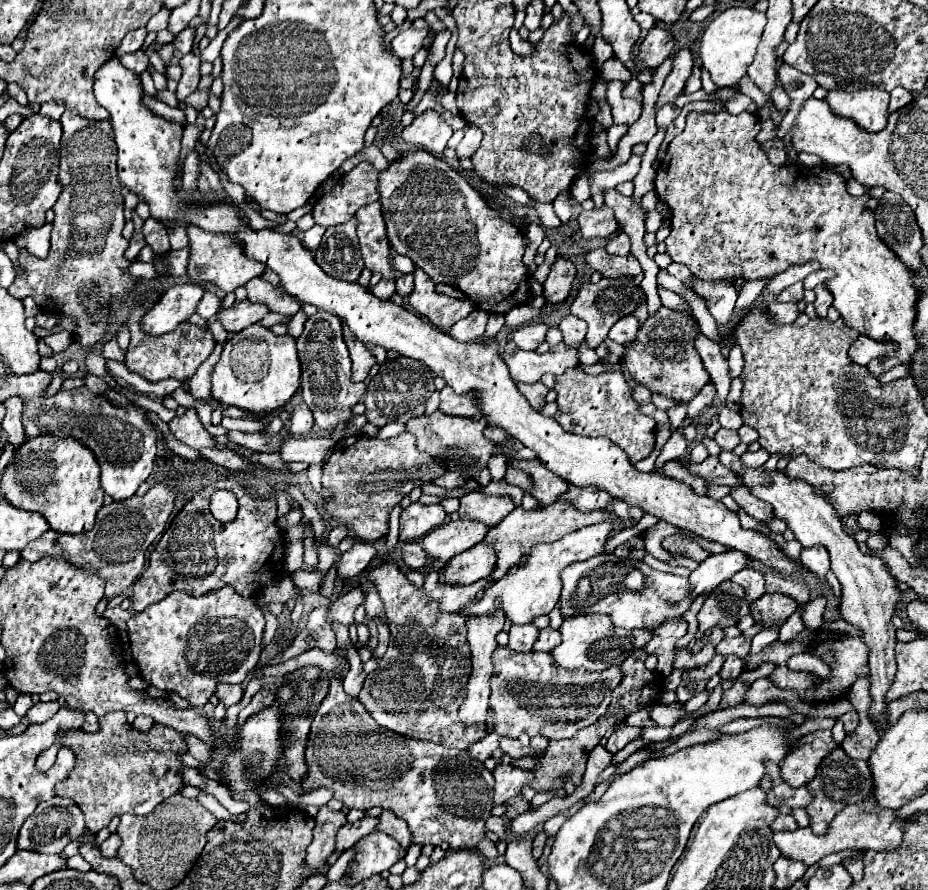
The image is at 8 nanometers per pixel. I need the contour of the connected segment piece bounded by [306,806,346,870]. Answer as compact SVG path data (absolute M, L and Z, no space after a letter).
M326 806L320 808L316 816L316 828L314 828L314 840L306 850L306 866L316 870L326 866L328 856L334 852L334 836L340 826L346 824L344 812L332 812Z

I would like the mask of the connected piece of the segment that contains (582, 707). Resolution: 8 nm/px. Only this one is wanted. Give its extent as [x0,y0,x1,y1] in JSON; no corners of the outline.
[490,646,620,740]

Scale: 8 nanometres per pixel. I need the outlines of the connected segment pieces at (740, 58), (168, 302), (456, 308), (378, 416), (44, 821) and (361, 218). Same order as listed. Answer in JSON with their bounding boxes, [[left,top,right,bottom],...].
[[698,6,766,88],[142,282,206,336],[408,268,474,332],[364,356,436,428],[18,796,84,854],[356,202,396,280]]

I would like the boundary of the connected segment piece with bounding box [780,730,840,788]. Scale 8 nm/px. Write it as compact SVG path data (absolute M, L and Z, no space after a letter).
M818 730L818 732L806 734L804 740L800 740L796 748L792 748L792 756L788 756L784 764L780 764L782 778L792 788L808 784L814 778L814 772L820 766L820 762L838 746L840 744L832 740L830 730Z

